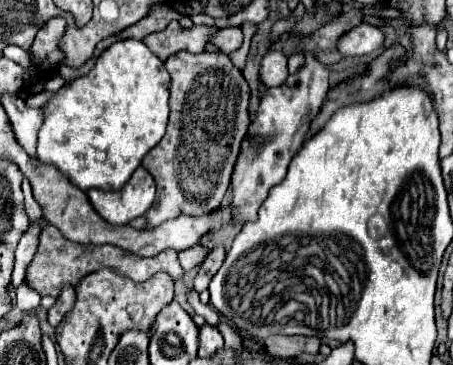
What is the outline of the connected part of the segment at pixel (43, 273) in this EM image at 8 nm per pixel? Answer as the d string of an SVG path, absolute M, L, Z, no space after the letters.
M49 225L39 235L37 253L27 267L25 281L39 295L57 297L65 285L75 287L75 285L79 285L79 281L83 277L87 277L87 275L91 275L91 273L95 273L103 267L113 267L119 273L123 273L123 275L127 275L135 281L145 281L151 275L155 275L157 271L167 271L177 281L183 281L183 277L185 277L185 269L181 267L175 249L165 249L159 255L153 255L153 257L141 257L141 255L127 253L121 247L115 247L115 245L81 245L81 243L69 241L69 239L63 237L63 233L57 227Z

